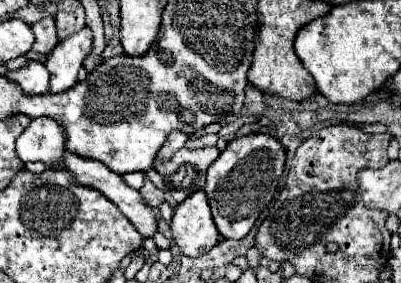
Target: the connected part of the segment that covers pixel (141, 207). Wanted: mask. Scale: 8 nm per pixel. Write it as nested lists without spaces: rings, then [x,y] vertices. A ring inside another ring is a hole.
[[[66,151],[66,169],[74,173],[74,177],[78,179],[78,183],[98,189],[104,197],[108,197],[114,205],[118,205],[118,209],[130,219],[130,223],[136,227],[136,231],[138,231],[144,239],[146,239],[146,237],[154,237],[154,233],[158,231],[158,221],[156,221],[156,215],[154,215],[152,207],[142,199],[142,195],[140,195],[136,189],[128,187],[120,175],[108,171],[108,167],[104,167],[102,163],[96,163],[96,161],[92,161],[92,159],[80,159],[78,155],[72,155],[70,151]]]

